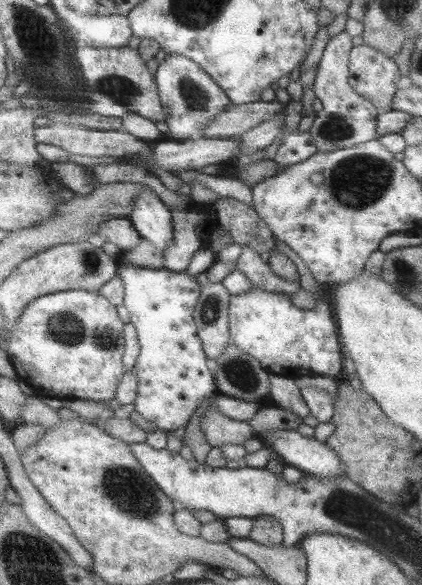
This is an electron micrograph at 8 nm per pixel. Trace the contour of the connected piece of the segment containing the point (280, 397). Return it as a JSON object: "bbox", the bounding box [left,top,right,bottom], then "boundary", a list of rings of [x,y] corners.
{"bbox":[268,373,309,419],"boundary":[[[269,373],[268,380],[268,395],[277,407],[290,410],[301,419],[309,414],[308,406],[300,395],[300,388],[295,386],[293,379]]]}

